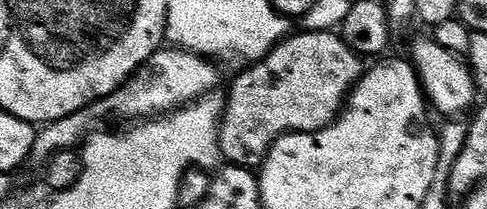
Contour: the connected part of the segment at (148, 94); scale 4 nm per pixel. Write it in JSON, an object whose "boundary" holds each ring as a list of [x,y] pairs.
{"boundary":[[[175,47],[158,49],[146,65],[138,69],[132,78],[129,78],[110,96],[88,105],[82,111],[75,112],[74,115],[43,126],[36,134],[31,158],[42,163],[55,153],[77,148],[91,134],[99,119],[118,117],[126,119],[125,121],[136,121],[141,117],[171,112],[174,108],[196,101],[217,88],[218,75],[213,66],[215,67],[215,64],[211,60],[197,53],[186,52],[184,49]]]}

